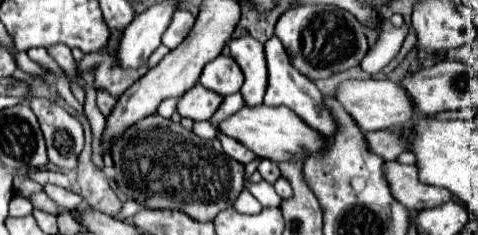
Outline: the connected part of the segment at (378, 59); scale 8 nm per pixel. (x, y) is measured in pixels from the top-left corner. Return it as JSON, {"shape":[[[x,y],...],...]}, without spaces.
{"shape":[[[404,24],[402,28],[384,28],[382,34],[378,36],[376,44],[370,48],[370,52],[362,60],[362,70],[368,72],[370,76],[378,74],[402,48],[402,42],[408,34],[408,26]]]}

